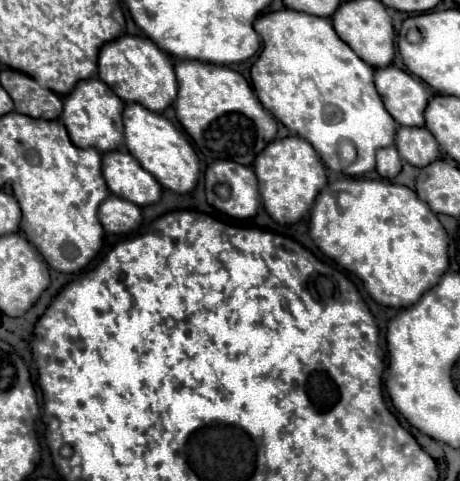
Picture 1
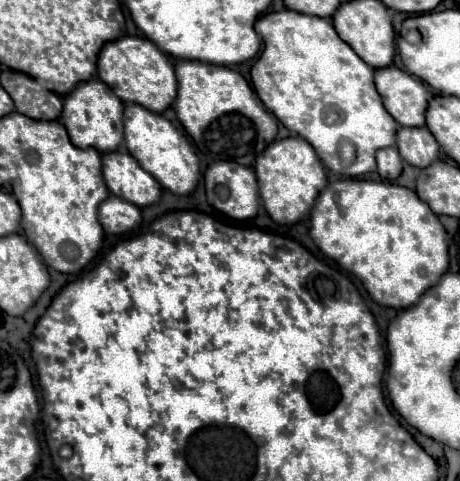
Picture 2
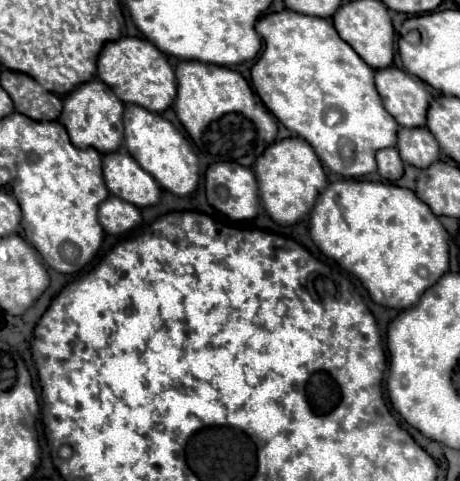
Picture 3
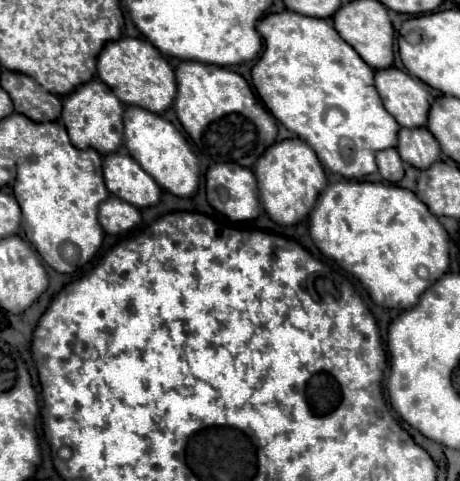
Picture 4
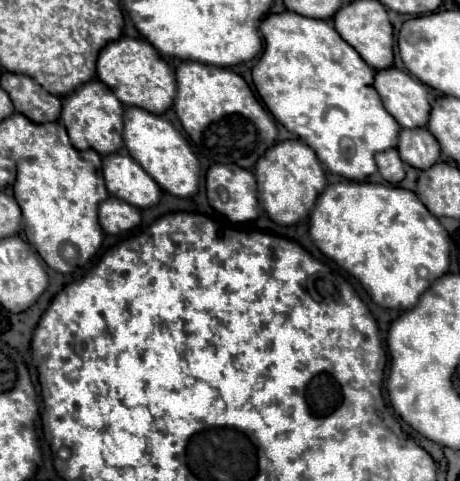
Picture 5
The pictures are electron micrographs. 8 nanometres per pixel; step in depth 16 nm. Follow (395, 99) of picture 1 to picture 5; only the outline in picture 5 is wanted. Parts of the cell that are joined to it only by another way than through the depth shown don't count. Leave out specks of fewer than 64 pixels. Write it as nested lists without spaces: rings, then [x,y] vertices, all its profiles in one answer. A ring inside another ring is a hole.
[[[392,66],[376,72],[374,88],[380,94],[384,108],[396,118],[402,128],[426,126],[430,102],[424,82]]]

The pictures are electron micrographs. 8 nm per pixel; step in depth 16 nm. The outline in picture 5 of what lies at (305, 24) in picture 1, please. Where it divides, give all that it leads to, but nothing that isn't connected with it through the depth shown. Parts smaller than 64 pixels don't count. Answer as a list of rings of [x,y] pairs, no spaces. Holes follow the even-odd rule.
[[[280,12],[266,16],[258,30],[264,36],[264,52],[258,64],[252,68],[252,82],[274,119],[286,126],[286,130],[296,132],[300,140],[304,140],[318,156],[318,160],[334,174],[340,174],[348,180],[364,180],[374,174],[376,160],[374,154],[394,148],[398,144],[400,124],[388,116],[386,108],[380,104],[380,96],[372,84],[372,76],[376,74],[360,54],[346,44],[340,34],[334,30],[332,22],[300,16],[296,12]]]

